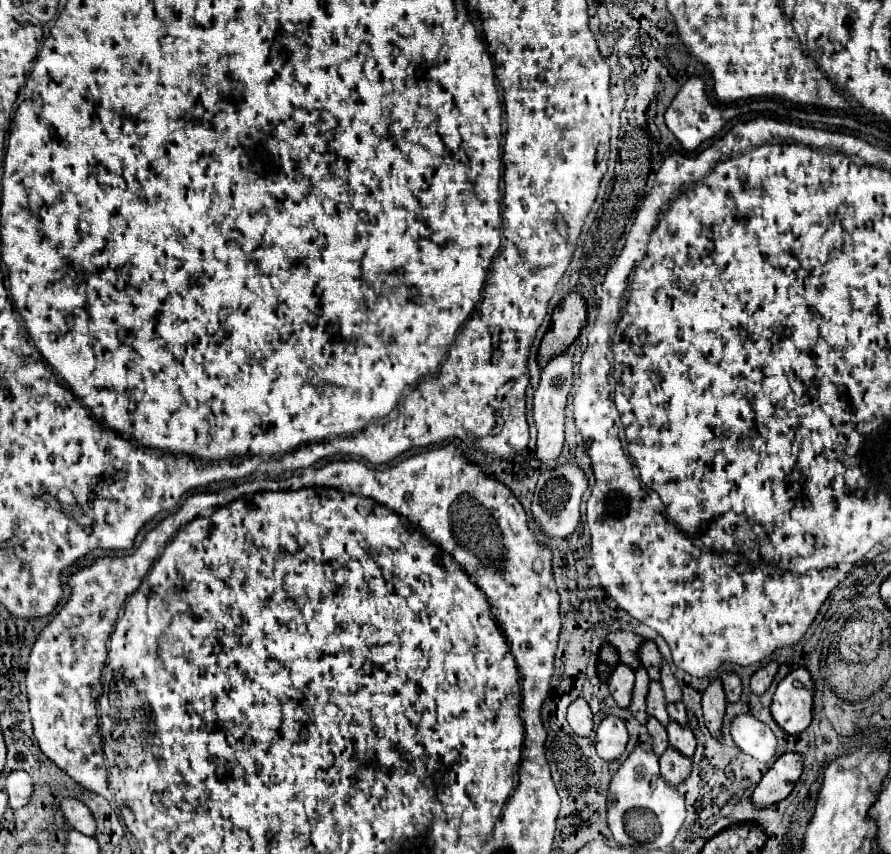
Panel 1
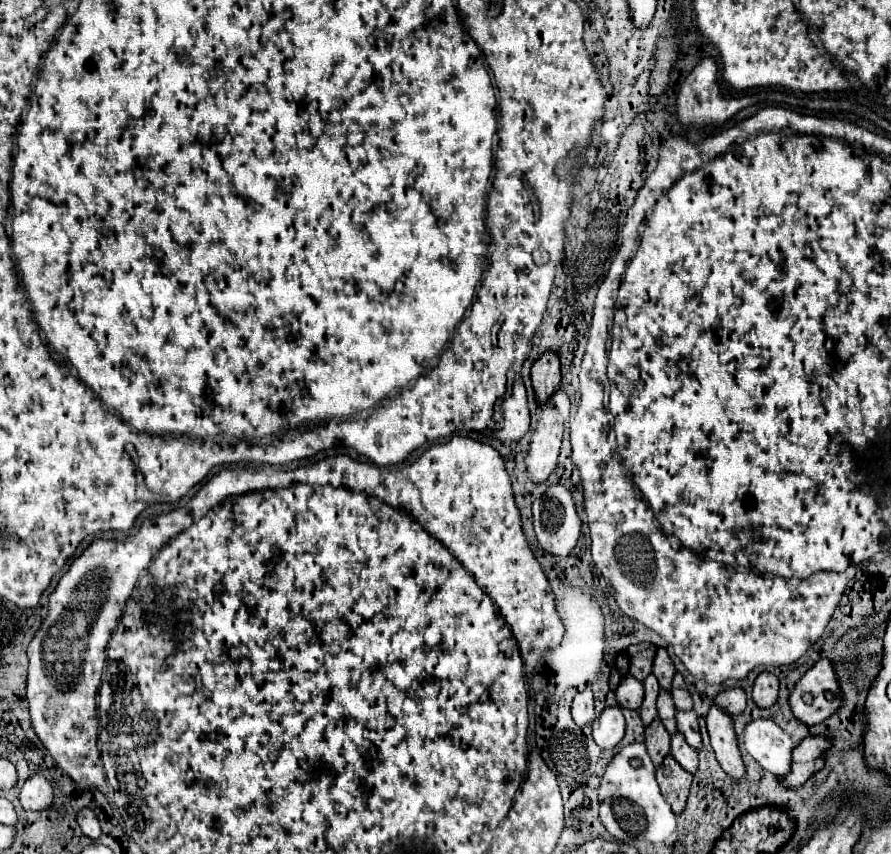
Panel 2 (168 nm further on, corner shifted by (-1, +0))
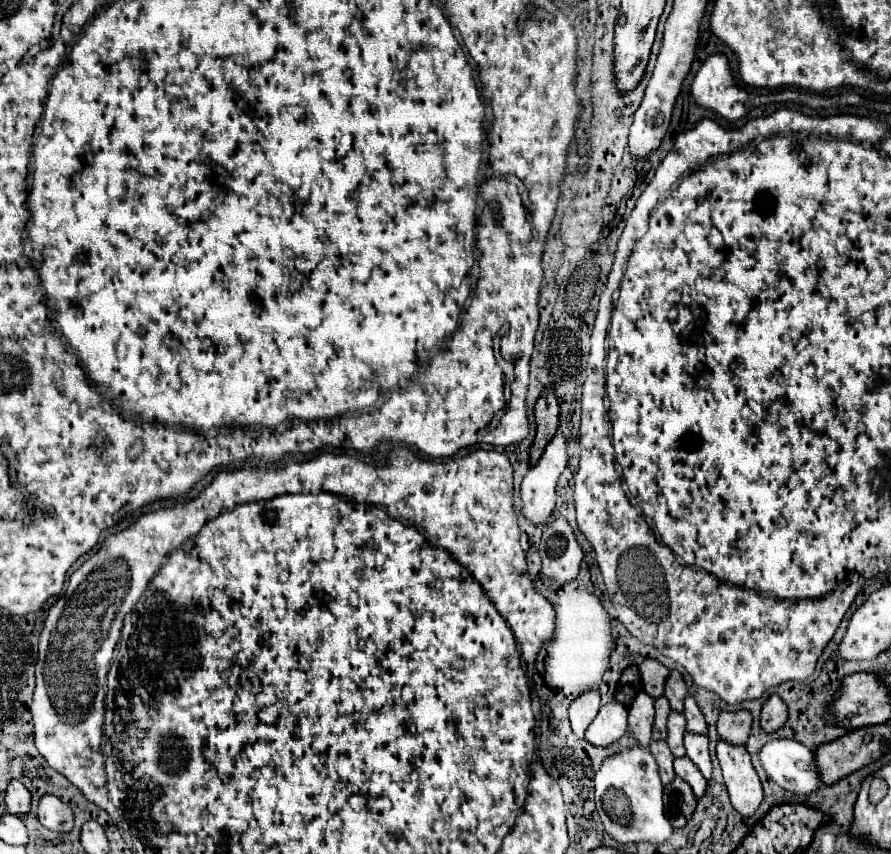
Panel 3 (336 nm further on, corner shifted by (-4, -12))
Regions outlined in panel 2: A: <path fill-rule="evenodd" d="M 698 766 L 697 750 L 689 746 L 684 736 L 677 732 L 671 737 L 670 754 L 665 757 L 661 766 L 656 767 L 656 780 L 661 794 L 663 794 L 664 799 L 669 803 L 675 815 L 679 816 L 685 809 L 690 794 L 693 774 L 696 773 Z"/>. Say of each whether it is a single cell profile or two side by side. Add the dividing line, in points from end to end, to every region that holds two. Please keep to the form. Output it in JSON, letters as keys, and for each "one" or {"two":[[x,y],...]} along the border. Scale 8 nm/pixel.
{"A":{"two":[[669,754],[681,765],[692,774]]}}

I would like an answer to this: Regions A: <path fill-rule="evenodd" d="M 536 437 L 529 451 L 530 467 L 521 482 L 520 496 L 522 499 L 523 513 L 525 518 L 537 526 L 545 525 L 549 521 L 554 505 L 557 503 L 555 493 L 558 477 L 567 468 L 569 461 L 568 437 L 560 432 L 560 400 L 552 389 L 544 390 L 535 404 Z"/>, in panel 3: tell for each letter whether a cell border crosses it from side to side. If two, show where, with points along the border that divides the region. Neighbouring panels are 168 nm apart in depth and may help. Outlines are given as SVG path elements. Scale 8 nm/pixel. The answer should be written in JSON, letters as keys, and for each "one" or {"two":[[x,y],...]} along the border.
{"A":{"two":[[558,429],[545,445],[536,462],[530,465]]}}

